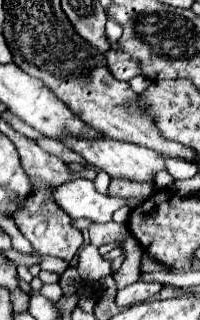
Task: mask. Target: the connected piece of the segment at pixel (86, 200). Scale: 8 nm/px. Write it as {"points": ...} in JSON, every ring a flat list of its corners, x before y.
{"points":[[77,178,55,186,51,190,51,198,59,208,63,208,63,212,67,212,67,216,91,218,95,222,109,222,111,214,127,204,123,198,119,200,99,194,95,182,87,178]]}

